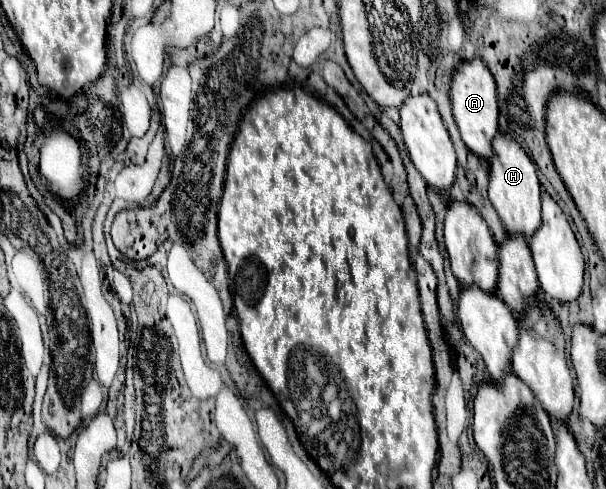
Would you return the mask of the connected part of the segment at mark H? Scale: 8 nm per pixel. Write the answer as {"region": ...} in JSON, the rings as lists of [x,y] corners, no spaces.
{"region":[[[497,134],[493,140],[493,160],[489,172],[489,198],[497,210],[507,234],[521,234],[529,238],[541,226],[541,186],[535,164],[525,150],[509,136]]]}

